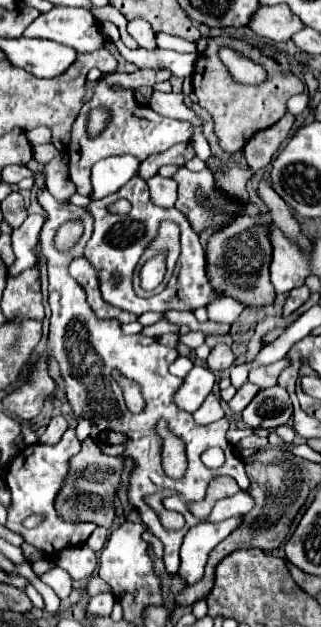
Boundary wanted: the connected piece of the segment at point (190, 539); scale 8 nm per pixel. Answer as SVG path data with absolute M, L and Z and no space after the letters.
M239 515L219 523L201 521L187 531L181 547L181 569L179 569L179 575L185 579L185 583L201 579L209 553L215 549L219 541L223 541L225 535L229 535L242 523L242 519L243 515Z

